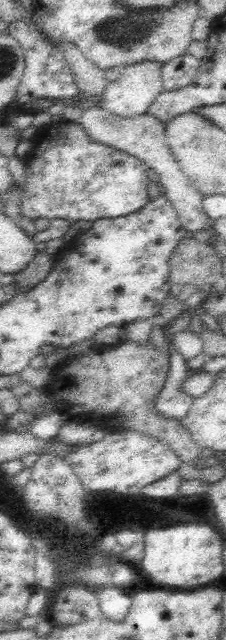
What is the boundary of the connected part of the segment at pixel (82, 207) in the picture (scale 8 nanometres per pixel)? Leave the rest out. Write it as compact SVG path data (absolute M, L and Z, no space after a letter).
M79 121L41 127L24 162L27 180L22 191L21 216L36 222L41 218L93 222L137 212L147 203L150 181L145 163L91 140Z

